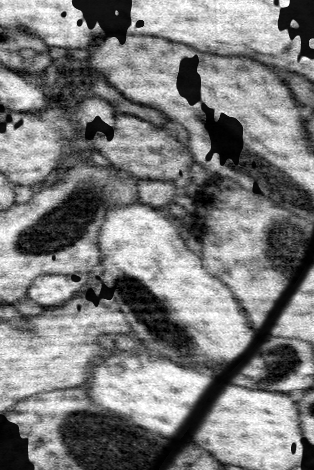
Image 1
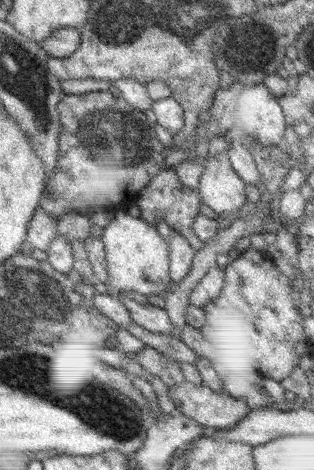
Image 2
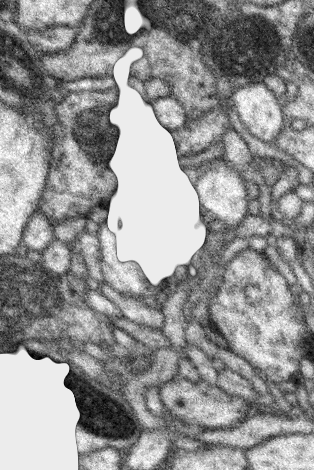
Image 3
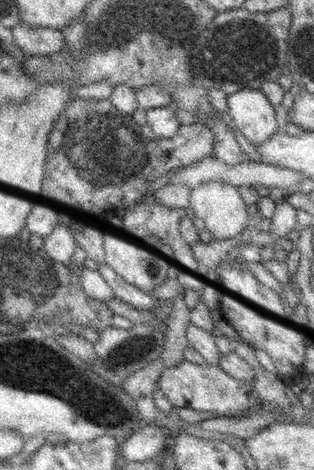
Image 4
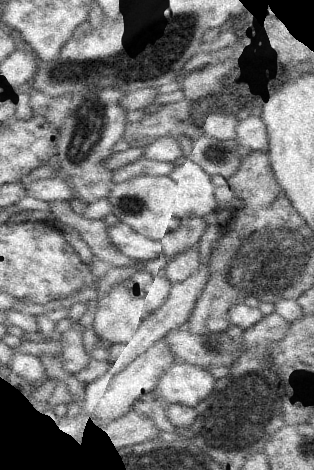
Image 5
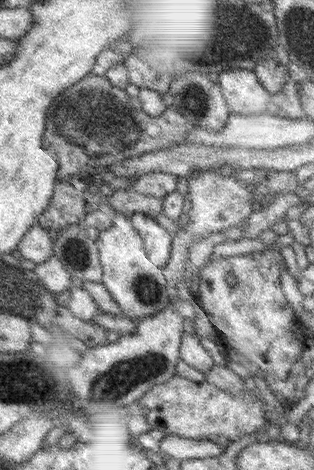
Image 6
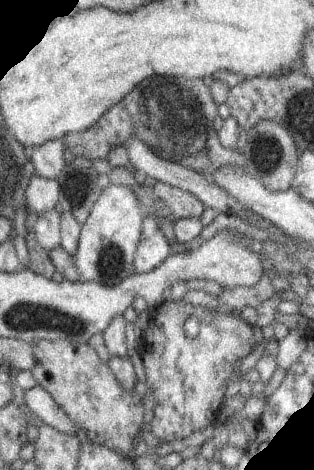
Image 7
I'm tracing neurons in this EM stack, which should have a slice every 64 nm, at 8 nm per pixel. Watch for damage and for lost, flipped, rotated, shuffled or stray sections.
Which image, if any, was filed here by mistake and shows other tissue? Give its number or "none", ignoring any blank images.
1

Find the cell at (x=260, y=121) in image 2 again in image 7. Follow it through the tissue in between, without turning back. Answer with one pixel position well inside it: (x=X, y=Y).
(x=313, y=176)

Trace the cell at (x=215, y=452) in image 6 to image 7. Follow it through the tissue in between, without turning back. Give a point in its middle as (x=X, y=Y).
(x=40, y=402)

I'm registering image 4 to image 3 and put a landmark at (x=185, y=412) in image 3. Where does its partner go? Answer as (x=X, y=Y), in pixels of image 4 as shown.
(x=192, y=398)

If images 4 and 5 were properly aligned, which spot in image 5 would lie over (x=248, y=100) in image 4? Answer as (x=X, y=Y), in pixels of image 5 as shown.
(x=194, y=390)

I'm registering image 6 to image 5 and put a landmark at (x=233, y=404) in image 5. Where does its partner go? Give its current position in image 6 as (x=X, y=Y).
(x=225, y=47)

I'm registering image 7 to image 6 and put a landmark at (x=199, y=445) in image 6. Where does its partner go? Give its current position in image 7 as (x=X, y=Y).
(x=66, y=417)

